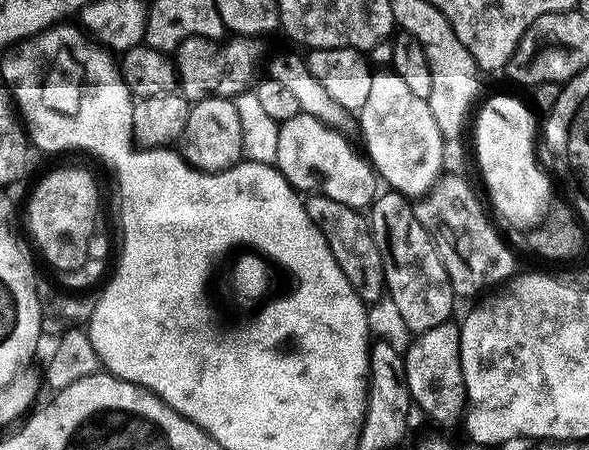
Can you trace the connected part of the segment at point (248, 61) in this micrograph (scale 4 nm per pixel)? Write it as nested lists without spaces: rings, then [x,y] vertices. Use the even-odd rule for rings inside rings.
[[[238,36],[227,46],[206,38],[185,39],[176,49],[177,89],[186,101],[193,104],[205,98],[233,98],[251,89],[255,81],[254,69],[259,69],[258,46],[253,37]]]

